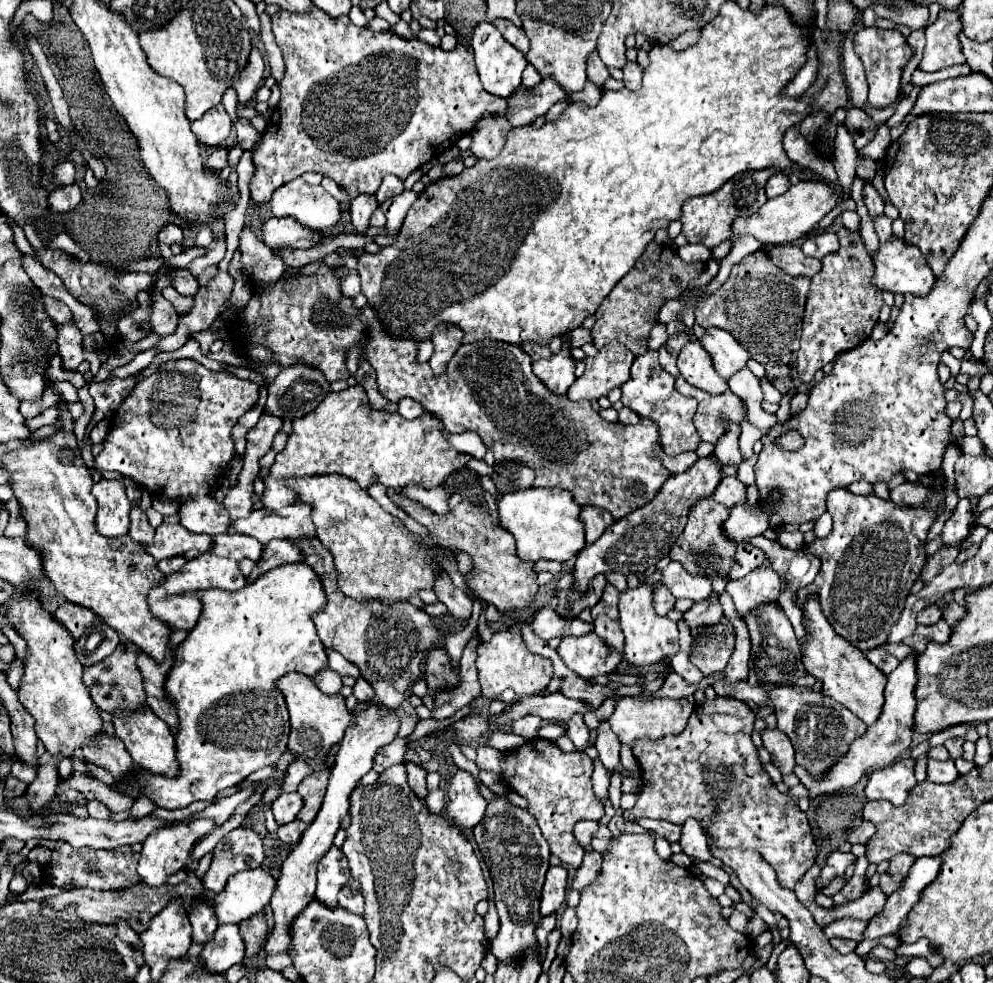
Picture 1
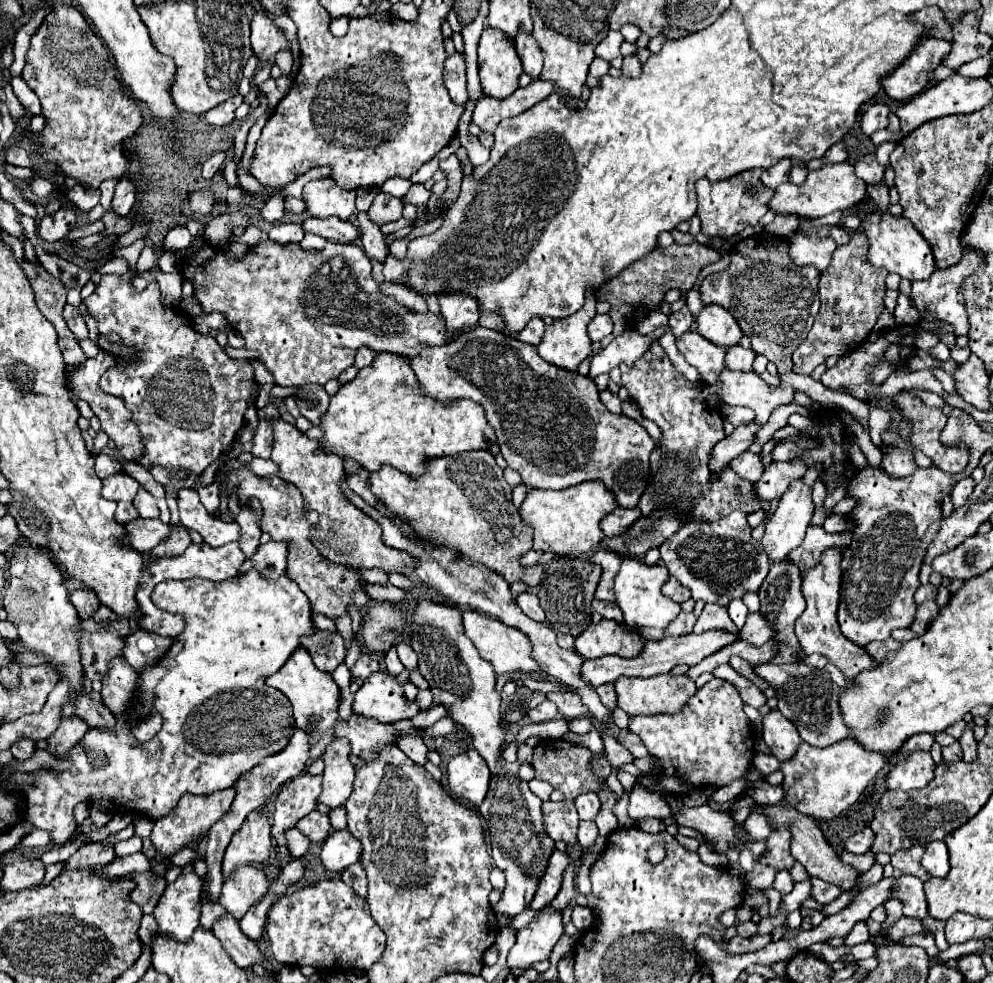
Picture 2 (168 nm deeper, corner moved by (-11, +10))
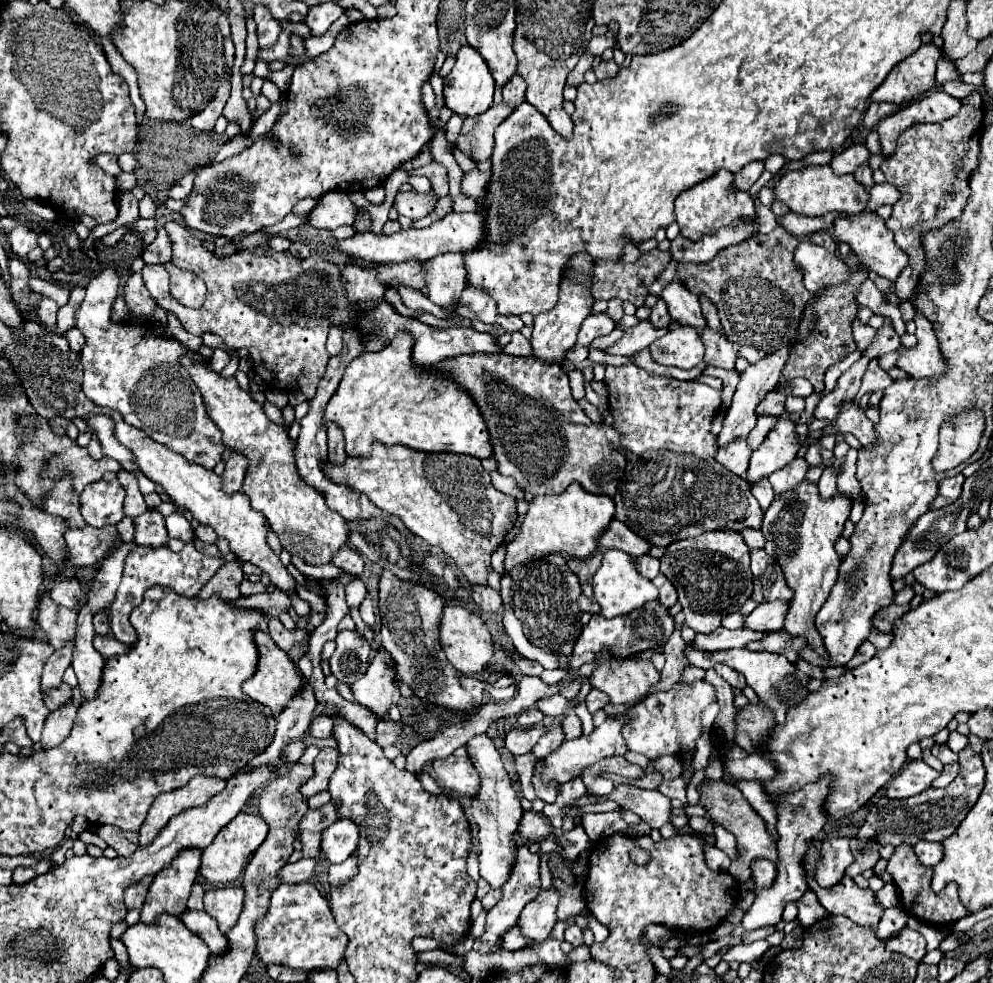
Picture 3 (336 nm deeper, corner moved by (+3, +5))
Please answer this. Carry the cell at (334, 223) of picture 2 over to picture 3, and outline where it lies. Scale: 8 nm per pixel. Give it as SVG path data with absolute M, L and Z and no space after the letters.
M448 213L442 221L436 221L434 225L426 229L400 229L394 235L376 235L376 233L356 233L350 239L336 241L334 249L344 253L346 257L364 259L370 263L402 263L406 259L418 259L426 261L434 255L448 253L448 251L466 251L470 247L476 247L484 237L484 223L482 215L478 213Z

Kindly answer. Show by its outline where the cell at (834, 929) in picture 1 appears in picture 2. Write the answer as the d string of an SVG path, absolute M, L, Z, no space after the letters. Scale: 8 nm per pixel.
M902 916L892 928L890 928L890 938L894 938L896 942L906 938L906 936L914 936L914 934L924 934L926 928L922 926L922 922L918 918L906 918Z

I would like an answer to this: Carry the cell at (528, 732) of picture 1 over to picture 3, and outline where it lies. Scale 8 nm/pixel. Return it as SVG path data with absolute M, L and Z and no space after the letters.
M530 707L530 709L526 709L526 711L522 711L522 713L518 715L518 723L520 723L522 727L538 725L542 719L544 719L544 715L542 715L542 711L536 709L536 707Z

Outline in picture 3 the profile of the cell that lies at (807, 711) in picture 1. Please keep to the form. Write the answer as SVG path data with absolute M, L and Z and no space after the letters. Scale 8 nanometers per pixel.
M686 647L686 657L690 659L692 665L696 667L702 667L702 669L710 669L714 667L714 663L728 663L734 671L742 673L746 677L746 683L748 687L752 687L756 691L756 695L760 697L762 703L766 703L766 707L770 707L770 711L774 711L774 719L778 723L784 723L786 721L786 711L790 705L796 705L800 703L806 695L808 695L808 683L810 683L810 677L794 665L790 663L784 655L778 655L778 653L754 653L754 651L748 651L748 649L730 649L730 651L716 651L716 653L702 653L702 651L696 651L692 647Z

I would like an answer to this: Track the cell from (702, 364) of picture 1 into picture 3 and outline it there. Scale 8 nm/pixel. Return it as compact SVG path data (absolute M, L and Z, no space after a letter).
M674 327L662 339L650 345L652 359L662 365L678 365L692 369L702 363L704 351L698 333L692 327Z

